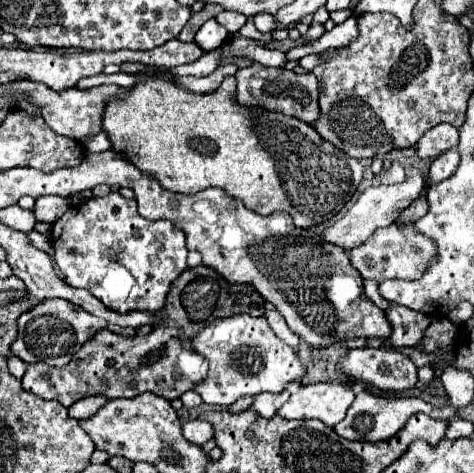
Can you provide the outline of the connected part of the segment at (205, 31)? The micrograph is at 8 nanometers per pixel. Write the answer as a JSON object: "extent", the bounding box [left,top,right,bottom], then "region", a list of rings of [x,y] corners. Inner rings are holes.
{"extent":[196,19,228,51],"region":[[[210,19],[210,21],[206,21],[206,23],[198,29],[198,33],[196,33],[196,43],[198,43],[204,51],[212,51],[212,49],[218,49],[218,47],[224,43],[226,37],[228,37],[228,31],[226,31],[220,23],[216,23],[214,19]]]}

